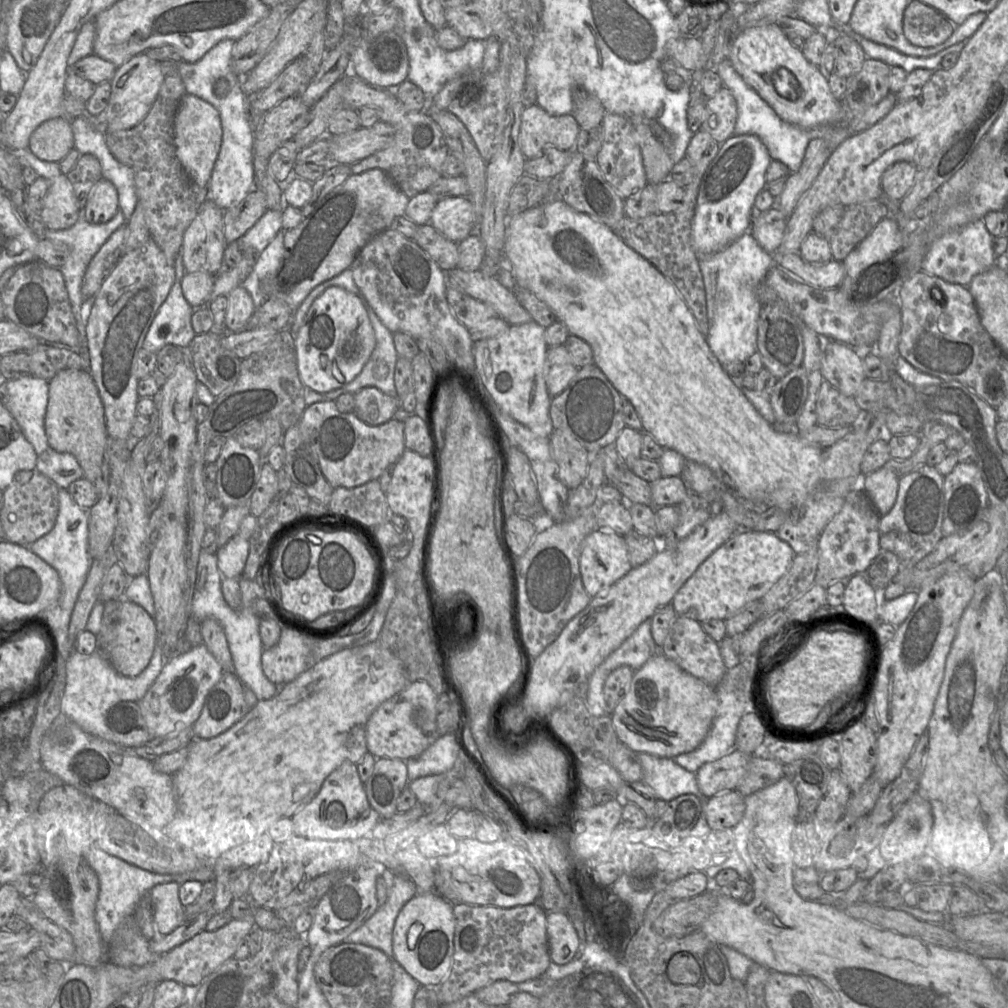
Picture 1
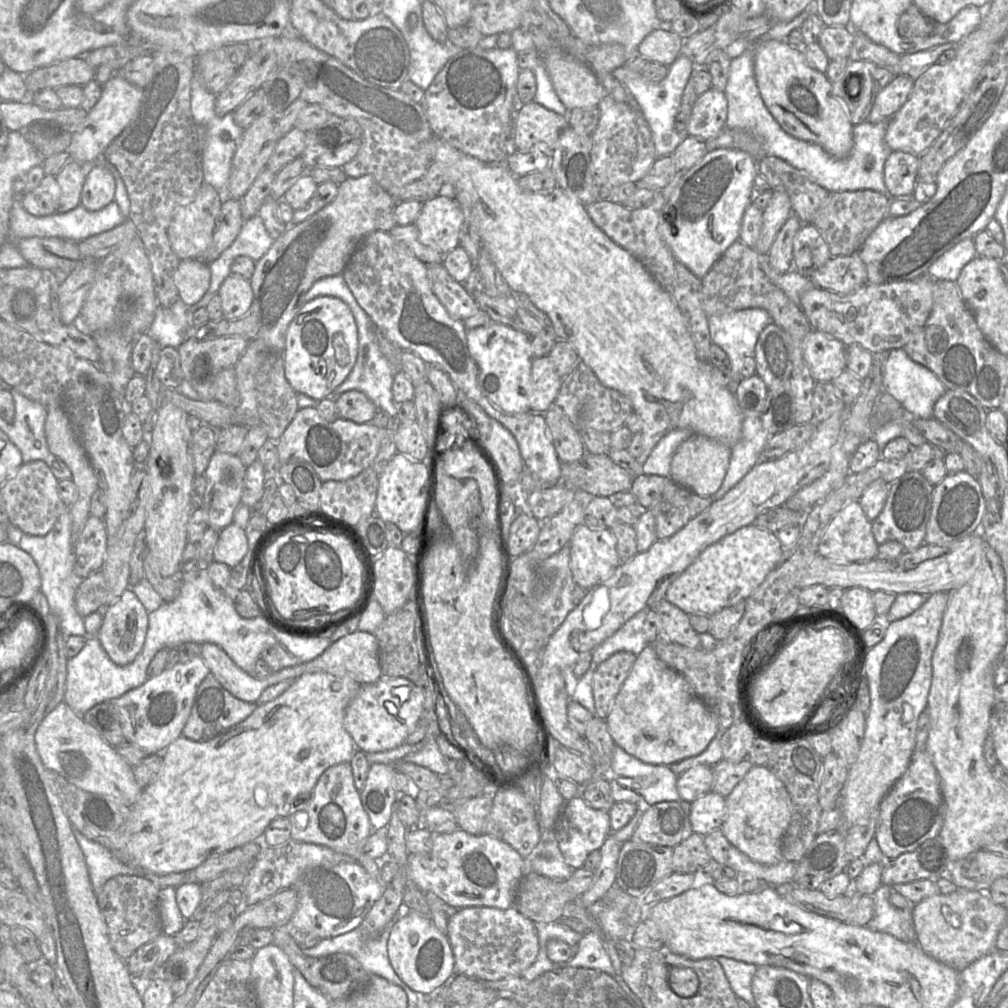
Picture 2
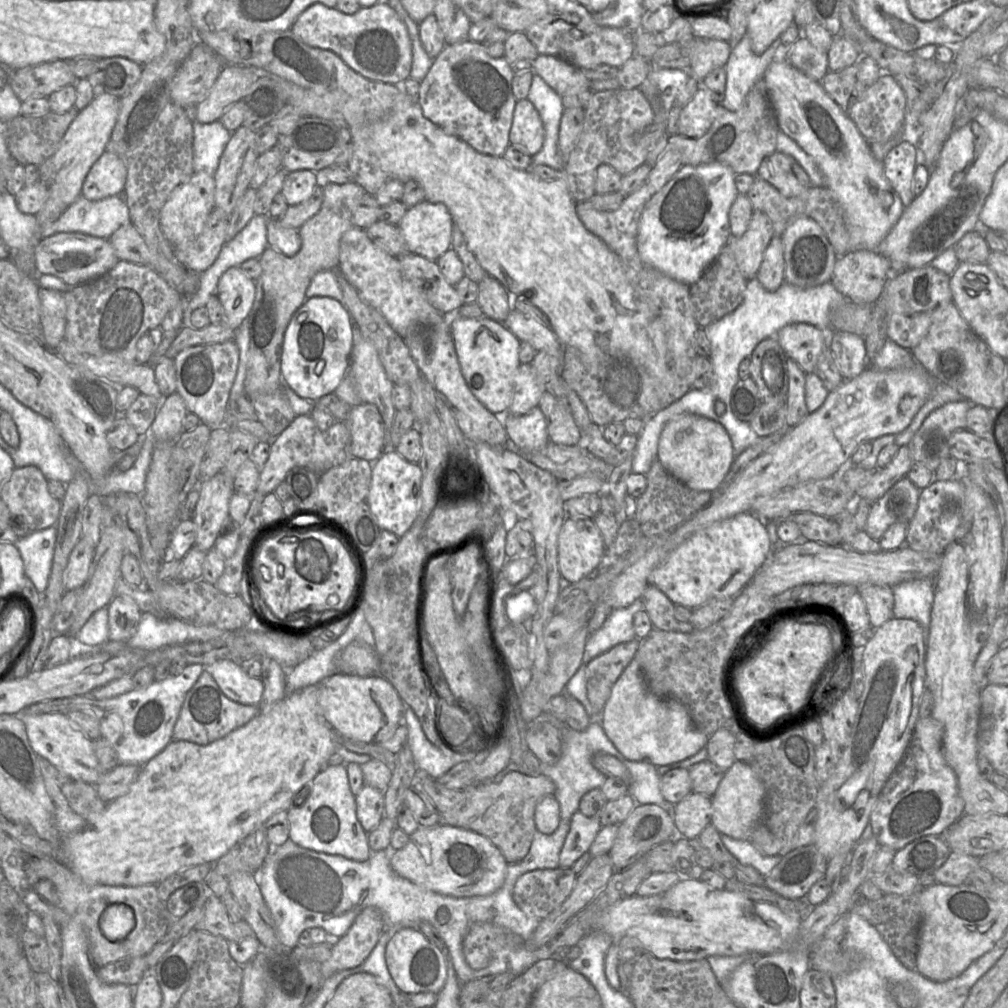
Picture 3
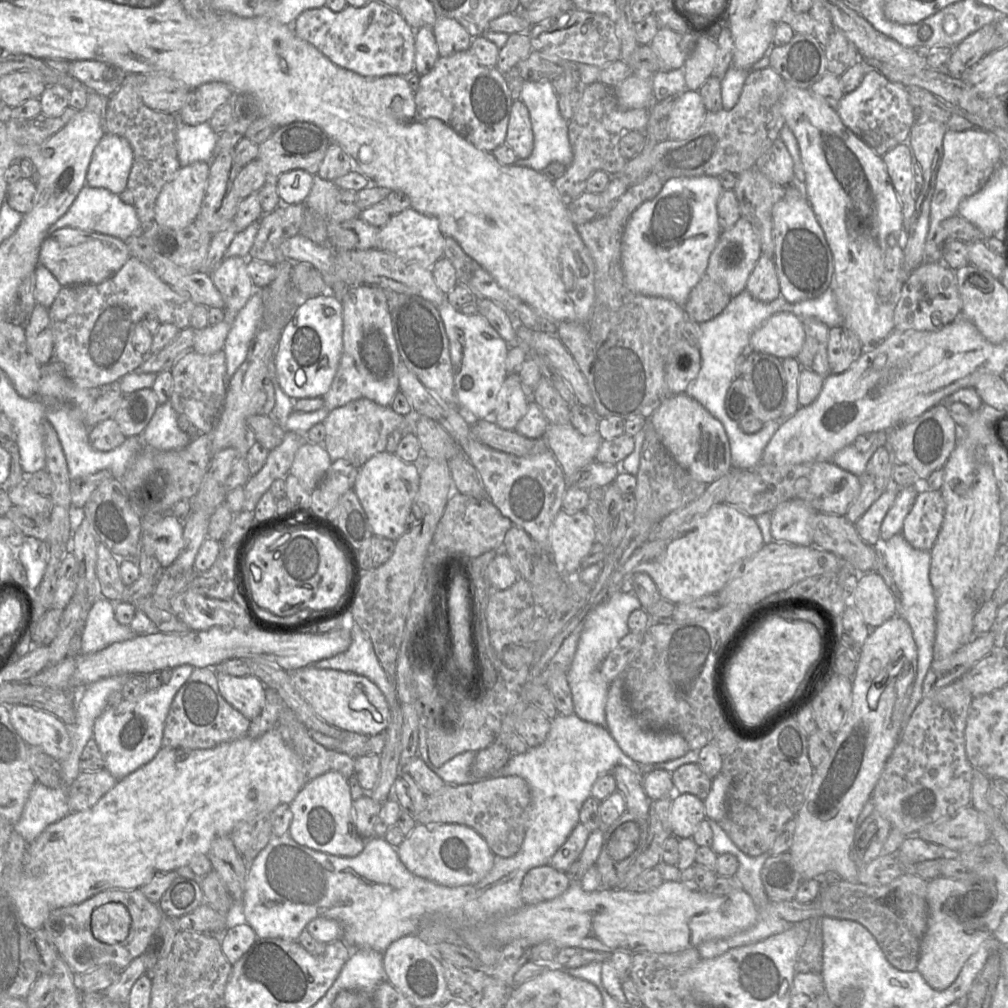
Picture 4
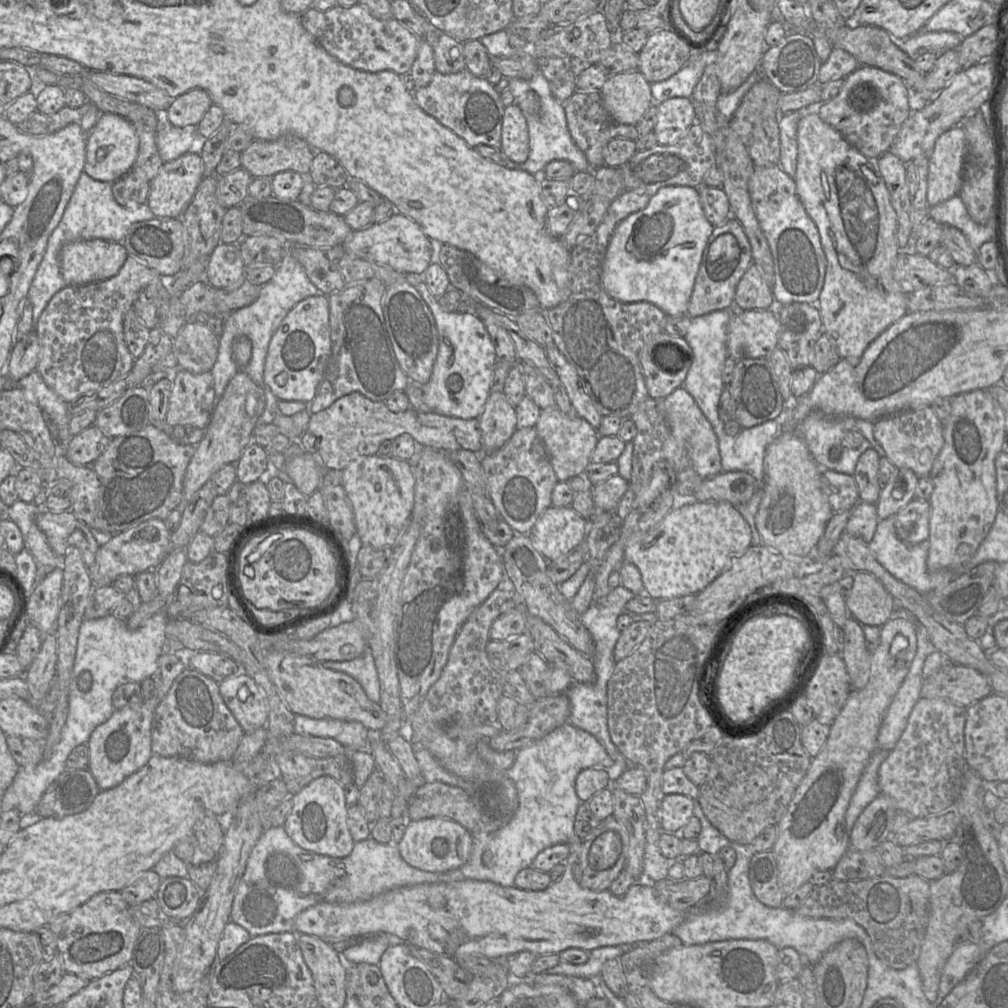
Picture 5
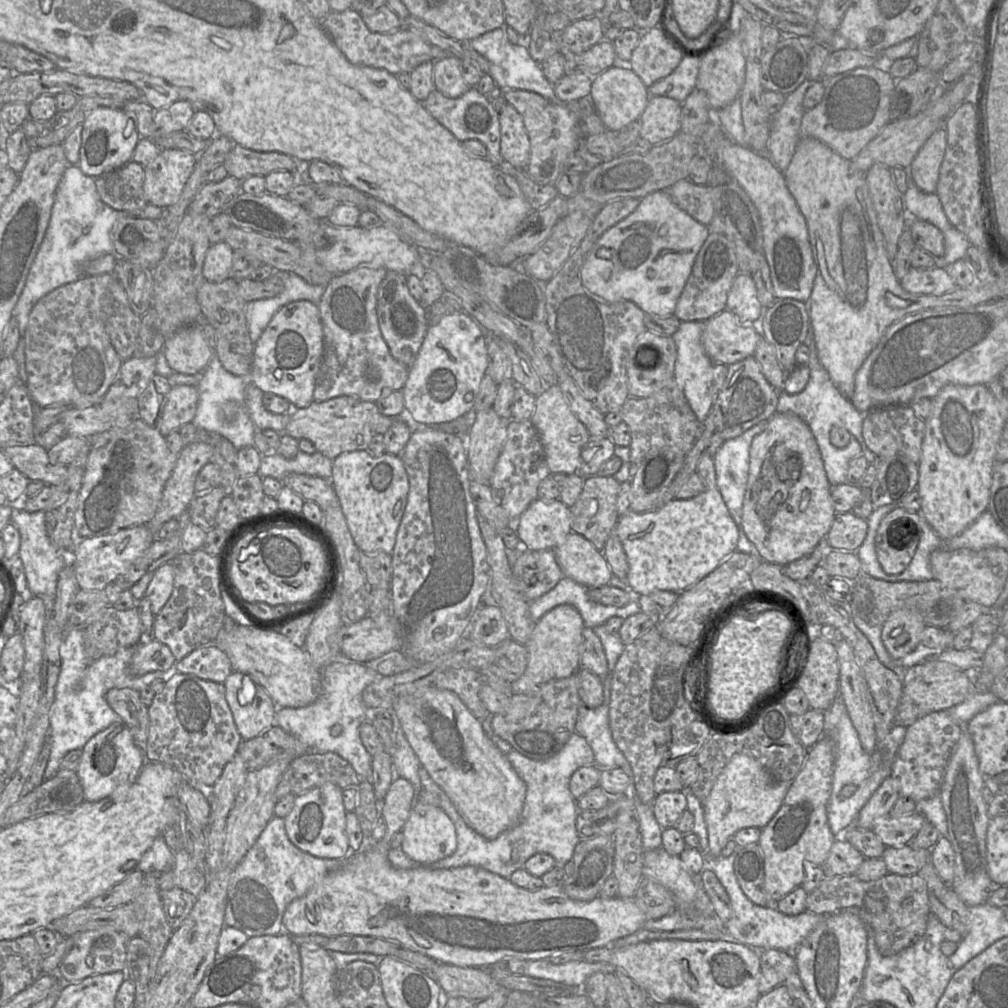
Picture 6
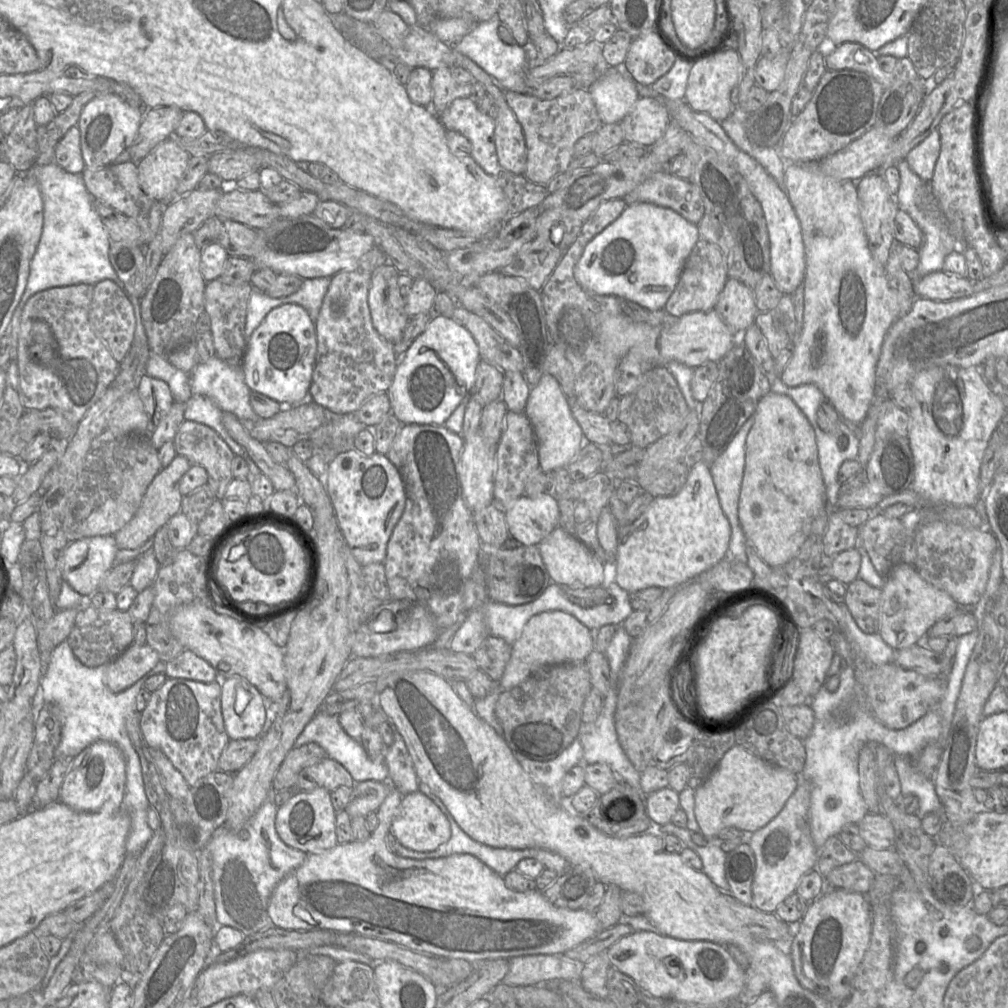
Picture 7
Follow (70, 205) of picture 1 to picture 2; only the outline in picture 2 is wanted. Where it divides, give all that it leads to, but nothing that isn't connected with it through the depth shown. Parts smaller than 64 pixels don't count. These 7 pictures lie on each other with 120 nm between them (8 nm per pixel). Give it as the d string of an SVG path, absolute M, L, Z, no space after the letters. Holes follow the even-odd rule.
M46 175L32 192L20 196L20 203L33 216L48 216L57 212L60 195L56 176Z

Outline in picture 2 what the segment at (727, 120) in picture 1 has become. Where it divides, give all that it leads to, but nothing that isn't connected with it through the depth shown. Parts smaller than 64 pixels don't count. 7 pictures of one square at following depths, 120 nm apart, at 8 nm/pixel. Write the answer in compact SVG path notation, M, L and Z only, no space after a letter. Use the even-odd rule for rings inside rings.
M711 88L695 101L686 134L705 141L715 138L726 127L727 111L725 93Z

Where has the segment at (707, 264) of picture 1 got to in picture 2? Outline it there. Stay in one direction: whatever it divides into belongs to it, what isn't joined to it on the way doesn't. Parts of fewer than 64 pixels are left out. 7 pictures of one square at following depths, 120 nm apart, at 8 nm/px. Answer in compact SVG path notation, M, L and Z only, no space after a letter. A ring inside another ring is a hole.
M748 308L708 317L711 341L726 353L730 361L733 380L727 388L733 394L742 379L744 359L754 355L758 337L771 321L768 312L761 308Z

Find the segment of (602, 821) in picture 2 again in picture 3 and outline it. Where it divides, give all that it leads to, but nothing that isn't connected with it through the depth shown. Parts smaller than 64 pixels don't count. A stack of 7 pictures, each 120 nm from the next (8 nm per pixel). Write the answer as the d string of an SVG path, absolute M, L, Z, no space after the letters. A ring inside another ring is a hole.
M579 810L576 811L560 851L559 867L571 868L574 862L589 850L601 827L599 818L588 817Z

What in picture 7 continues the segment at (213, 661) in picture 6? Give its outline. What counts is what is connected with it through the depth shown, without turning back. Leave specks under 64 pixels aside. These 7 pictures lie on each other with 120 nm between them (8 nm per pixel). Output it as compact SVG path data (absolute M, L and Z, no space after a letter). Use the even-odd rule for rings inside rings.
M184 650L178 657L166 663L167 678L178 678L212 683L218 680L216 671L204 659L190 650Z

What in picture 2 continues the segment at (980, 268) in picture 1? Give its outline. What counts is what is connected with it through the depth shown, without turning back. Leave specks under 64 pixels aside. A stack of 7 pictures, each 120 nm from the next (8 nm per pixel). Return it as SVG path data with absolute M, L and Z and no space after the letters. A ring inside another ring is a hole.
M967 238L940 256L927 269L927 275L932 279L956 282L963 267L977 256L973 238Z

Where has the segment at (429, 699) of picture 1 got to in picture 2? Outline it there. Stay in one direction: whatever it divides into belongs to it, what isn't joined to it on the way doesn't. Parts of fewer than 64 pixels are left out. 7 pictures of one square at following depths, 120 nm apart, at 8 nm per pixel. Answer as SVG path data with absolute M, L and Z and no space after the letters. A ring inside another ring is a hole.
M382 675L374 683L361 685L346 709L344 727L362 752L388 751L406 742L423 711L424 695L420 688L405 678Z

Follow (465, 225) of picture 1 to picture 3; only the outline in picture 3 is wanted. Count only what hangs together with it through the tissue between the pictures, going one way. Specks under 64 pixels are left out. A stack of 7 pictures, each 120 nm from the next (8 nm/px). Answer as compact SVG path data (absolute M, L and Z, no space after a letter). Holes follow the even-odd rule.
M423 201L409 207L397 225L408 252L436 261L451 249L453 218L442 203Z

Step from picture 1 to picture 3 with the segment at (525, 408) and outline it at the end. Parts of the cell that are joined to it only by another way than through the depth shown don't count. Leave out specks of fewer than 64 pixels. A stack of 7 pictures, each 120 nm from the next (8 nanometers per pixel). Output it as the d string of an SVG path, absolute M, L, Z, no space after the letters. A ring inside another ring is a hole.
M457 313L444 315L469 390L491 413L507 412L512 400L514 375L521 364L519 361L521 341L503 323L485 316L463 318Z

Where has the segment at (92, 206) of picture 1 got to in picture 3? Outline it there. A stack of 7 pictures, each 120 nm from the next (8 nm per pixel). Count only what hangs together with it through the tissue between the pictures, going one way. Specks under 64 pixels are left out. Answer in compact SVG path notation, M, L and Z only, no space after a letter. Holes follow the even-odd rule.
M105 151L87 173L81 195L91 201L121 195L126 178L125 162L116 154Z

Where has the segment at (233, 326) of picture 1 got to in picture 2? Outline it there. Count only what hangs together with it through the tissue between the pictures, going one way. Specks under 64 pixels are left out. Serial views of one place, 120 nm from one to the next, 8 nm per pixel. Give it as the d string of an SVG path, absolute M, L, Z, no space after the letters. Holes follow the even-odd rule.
M230 274L218 291L221 299L223 318L234 320L247 315L253 303L250 280L237 274Z

